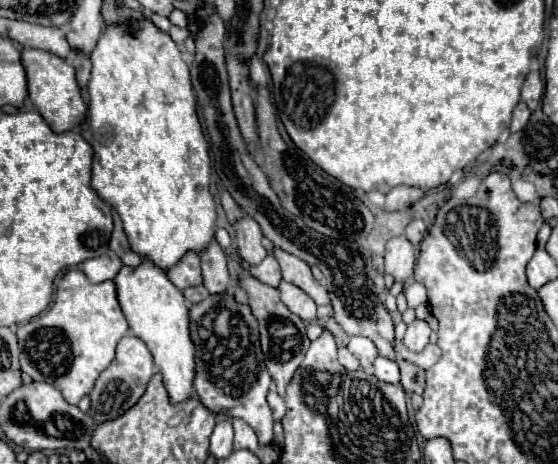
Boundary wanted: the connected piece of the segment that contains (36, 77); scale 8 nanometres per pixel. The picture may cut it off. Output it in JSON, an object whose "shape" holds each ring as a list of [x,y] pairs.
{"shape":[[[24,49],[22,63],[28,75],[28,97],[36,105],[38,113],[46,119],[46,123],[50,123],[50,129],[58,133],[66,133],[78,127],[86,119],[88,107],[84,103],[80,85],[76,81],[74,67],[68,65],[58,55],[42,51],[42,49]]]}

